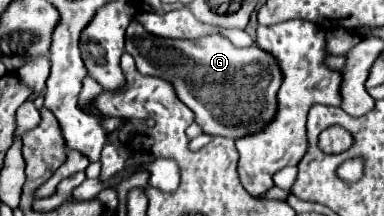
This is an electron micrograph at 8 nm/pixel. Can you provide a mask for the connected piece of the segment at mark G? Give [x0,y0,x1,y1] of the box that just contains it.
[126,19,282,139]

